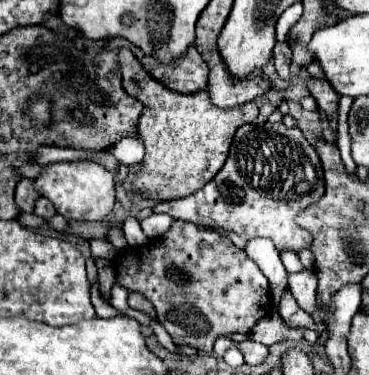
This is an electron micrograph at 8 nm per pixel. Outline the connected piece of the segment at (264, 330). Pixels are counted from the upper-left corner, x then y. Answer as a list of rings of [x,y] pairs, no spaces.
[[[271,314],[255,326],[255,334],[251,334],[251,338],[263,342],[265,346],[271,346],[281,340],[301,340],[301,329],[289,328],[283,324],[279,314]]]

